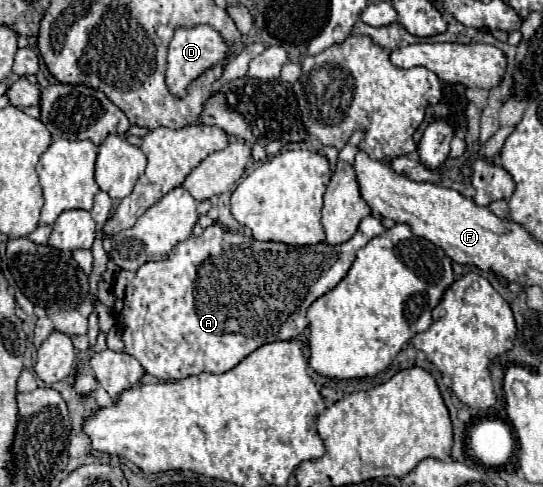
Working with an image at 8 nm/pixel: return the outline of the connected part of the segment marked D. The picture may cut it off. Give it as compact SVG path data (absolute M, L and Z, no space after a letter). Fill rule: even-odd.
M194 25L194 27L178 27L168 49L168 69L166 69L166 87L168 91L182 99L188 95L188 87L202 73L206 73L216 63L222 63L224 57L232 51L232 45L210 25Z

